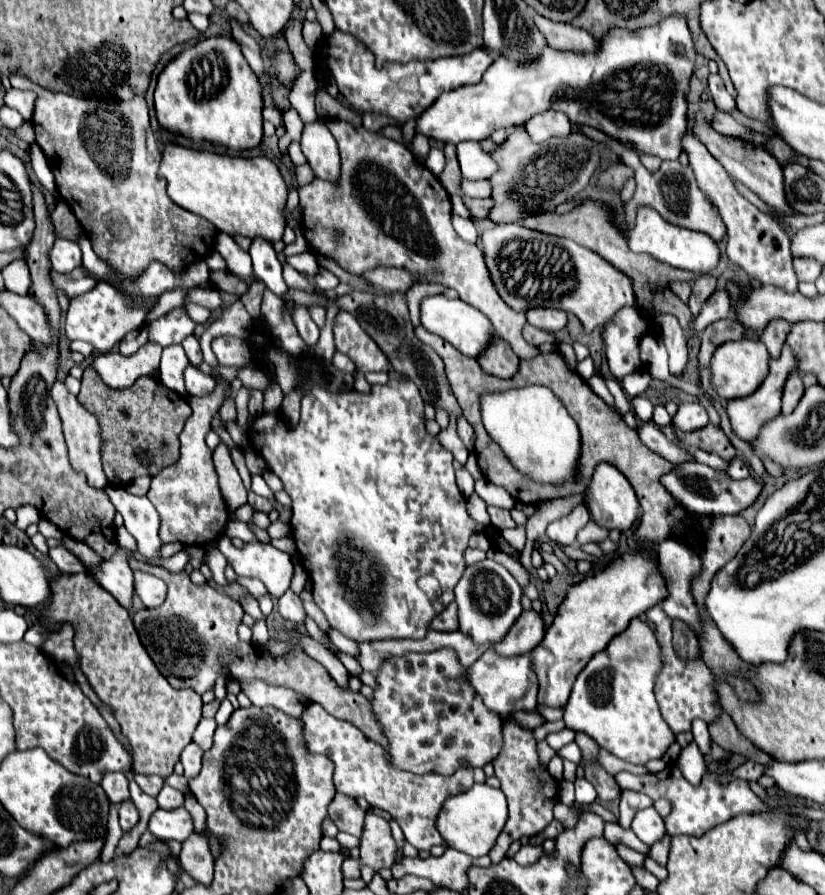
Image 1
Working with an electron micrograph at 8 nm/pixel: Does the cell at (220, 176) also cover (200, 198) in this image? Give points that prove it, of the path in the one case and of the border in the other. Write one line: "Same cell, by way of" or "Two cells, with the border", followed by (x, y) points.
Same cell, by way of (212, 189)

